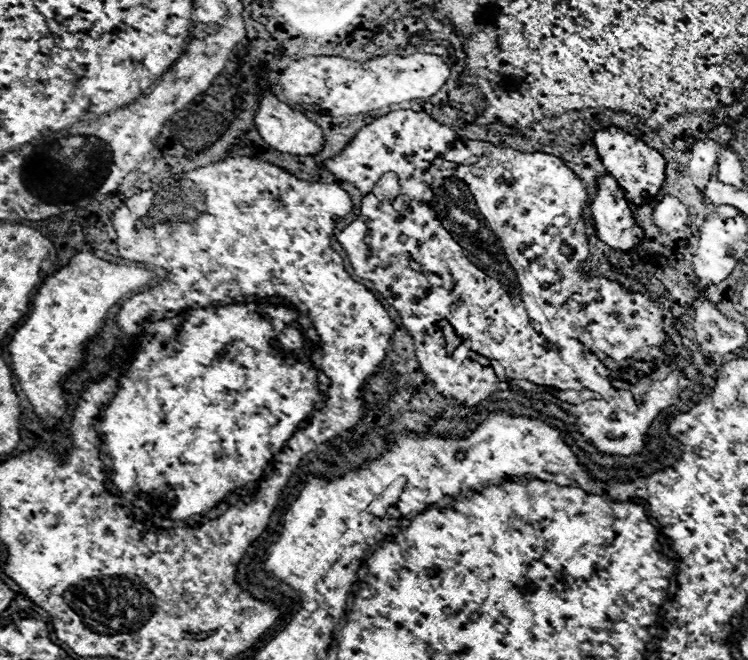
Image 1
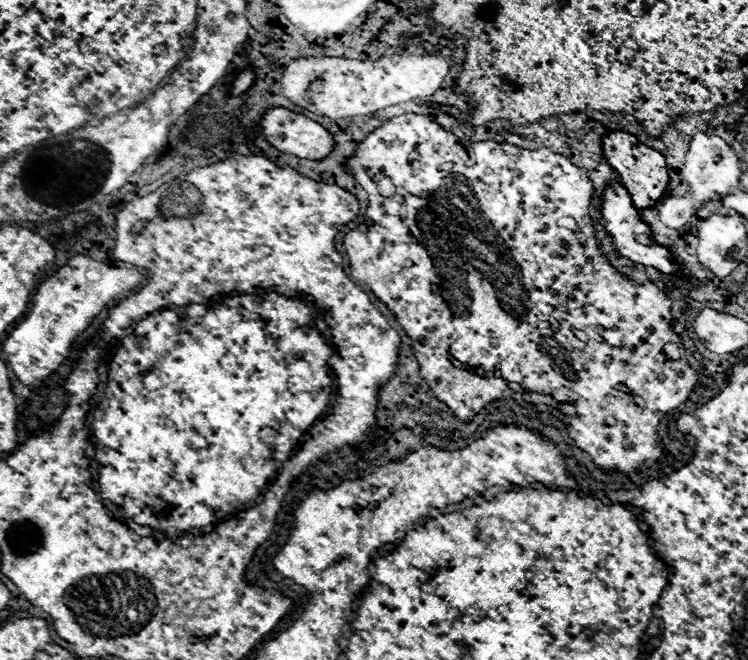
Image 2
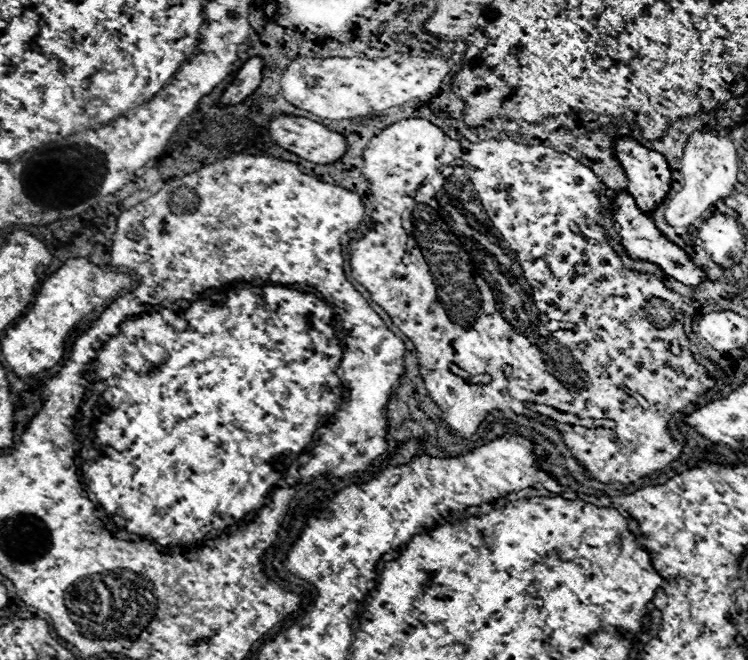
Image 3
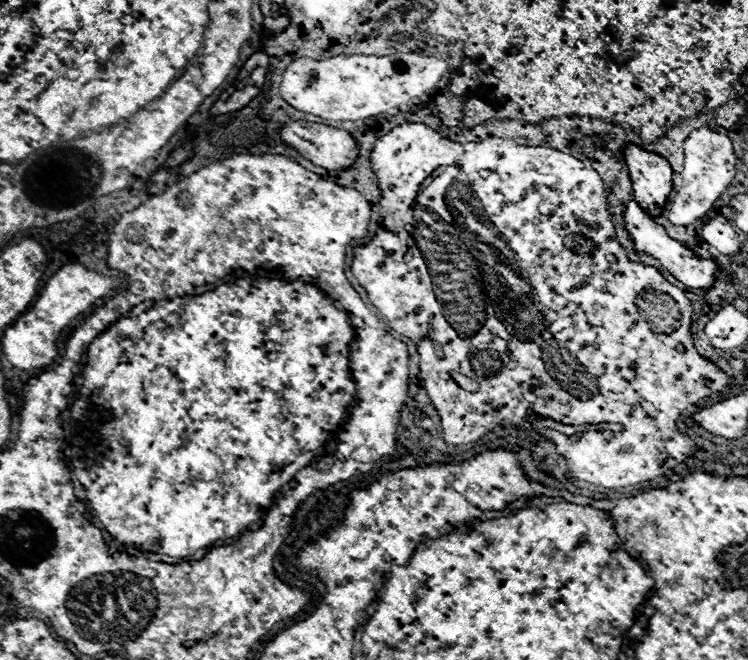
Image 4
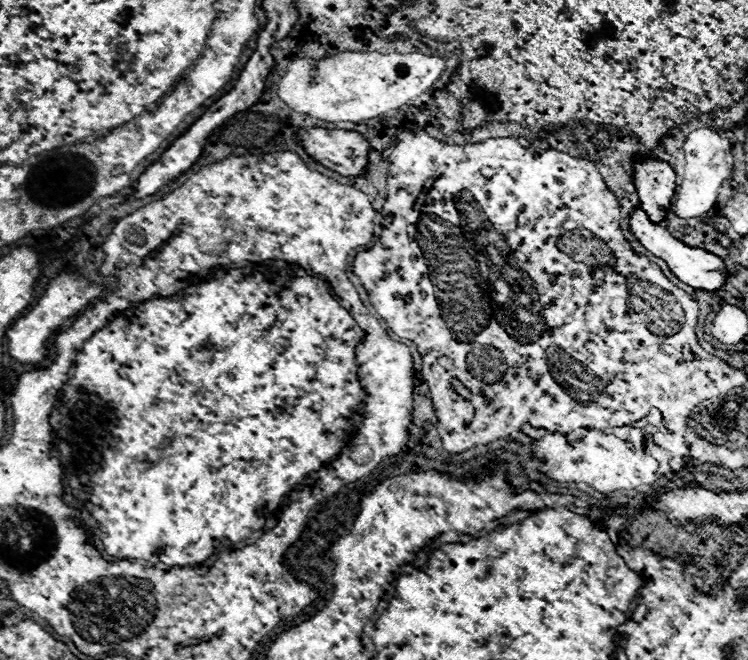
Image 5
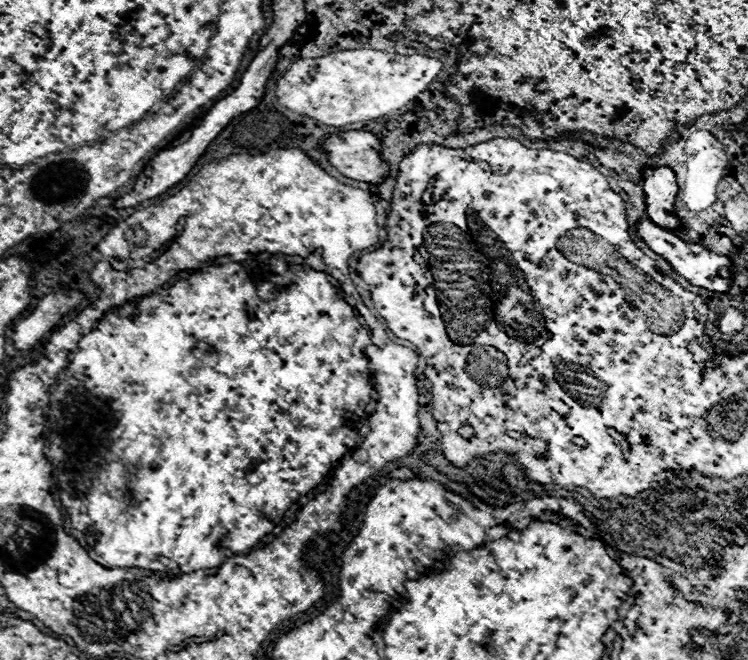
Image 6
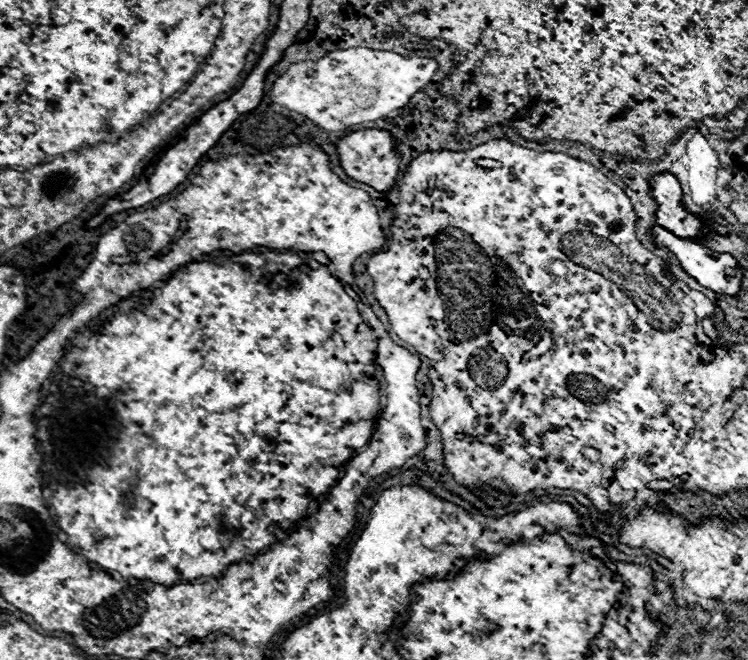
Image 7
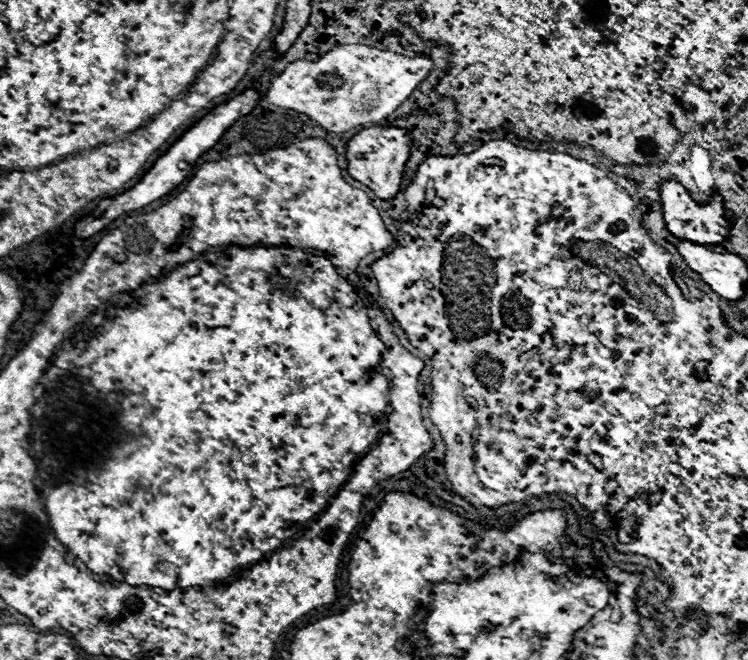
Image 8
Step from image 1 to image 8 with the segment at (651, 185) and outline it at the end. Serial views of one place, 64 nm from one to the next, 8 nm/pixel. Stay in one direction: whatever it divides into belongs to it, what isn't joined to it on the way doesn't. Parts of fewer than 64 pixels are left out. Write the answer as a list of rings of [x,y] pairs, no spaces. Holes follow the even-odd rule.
[[[666,180],[664,184],[660,184],[660,202],[664,204],[664,222],[676,238],[690,240],[694,244],[718,244],[728,236],[730,220],[724,216],[724,202],[718,194],[714,194],[710,204],[698,206],[682,184],[678,184],[676,180]]]

